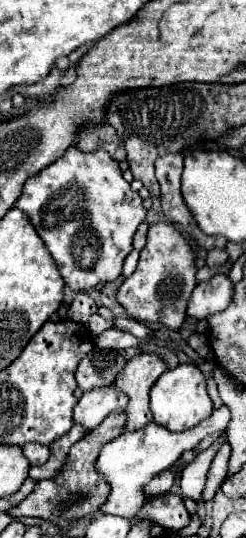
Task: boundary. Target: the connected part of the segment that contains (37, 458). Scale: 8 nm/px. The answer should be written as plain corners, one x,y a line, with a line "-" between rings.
27,443
23,447
23,455
29,459
31,465
43,465
49,459
49,447
43,447
39,443

